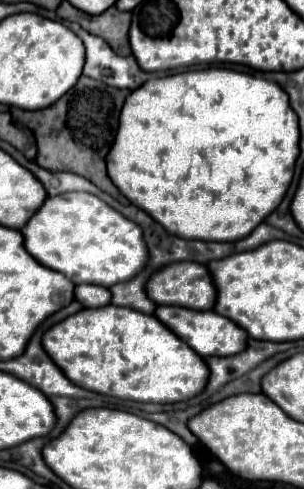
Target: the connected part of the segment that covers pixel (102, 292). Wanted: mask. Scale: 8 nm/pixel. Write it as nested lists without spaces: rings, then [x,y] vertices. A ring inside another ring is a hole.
[[[79,285],[79,287],[75,287],[75,299],[87,309],[95,309],[95,307],[109,305],[111,303],[111,293],[109,293],[107,287]]]

